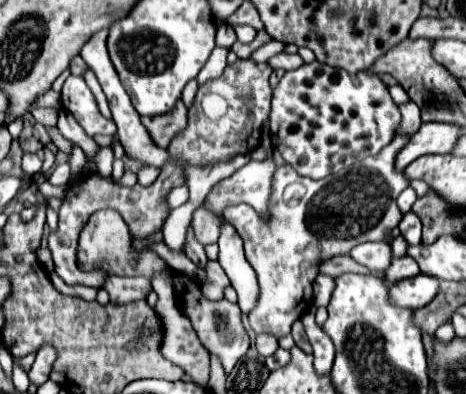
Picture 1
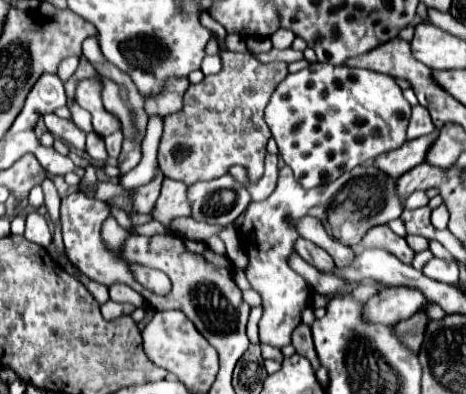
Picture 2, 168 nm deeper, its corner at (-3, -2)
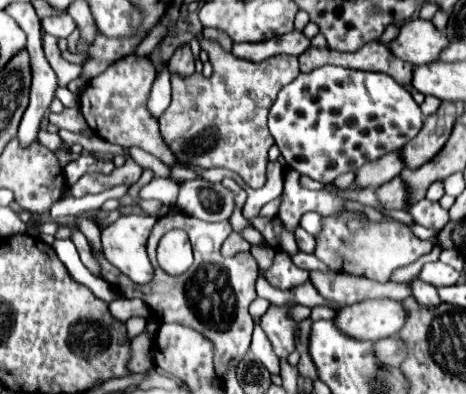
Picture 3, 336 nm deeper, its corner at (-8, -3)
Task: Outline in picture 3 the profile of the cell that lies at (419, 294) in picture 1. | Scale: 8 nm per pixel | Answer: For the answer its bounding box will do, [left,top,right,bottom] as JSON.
[336,299,408,341]

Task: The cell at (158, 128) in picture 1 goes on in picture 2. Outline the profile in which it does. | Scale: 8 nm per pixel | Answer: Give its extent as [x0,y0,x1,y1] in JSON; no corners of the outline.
[145,78,189,118]

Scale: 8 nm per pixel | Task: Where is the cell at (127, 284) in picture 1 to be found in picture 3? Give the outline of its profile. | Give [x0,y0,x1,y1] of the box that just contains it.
[110,297,150,321]

